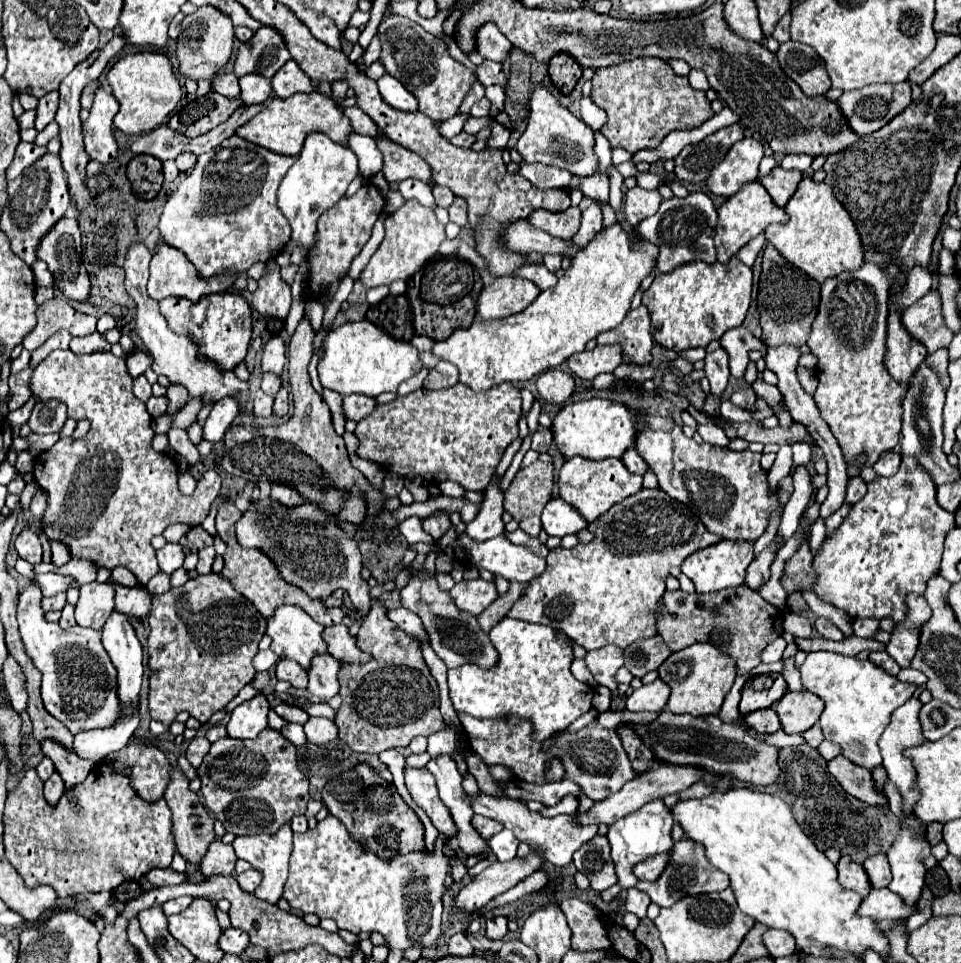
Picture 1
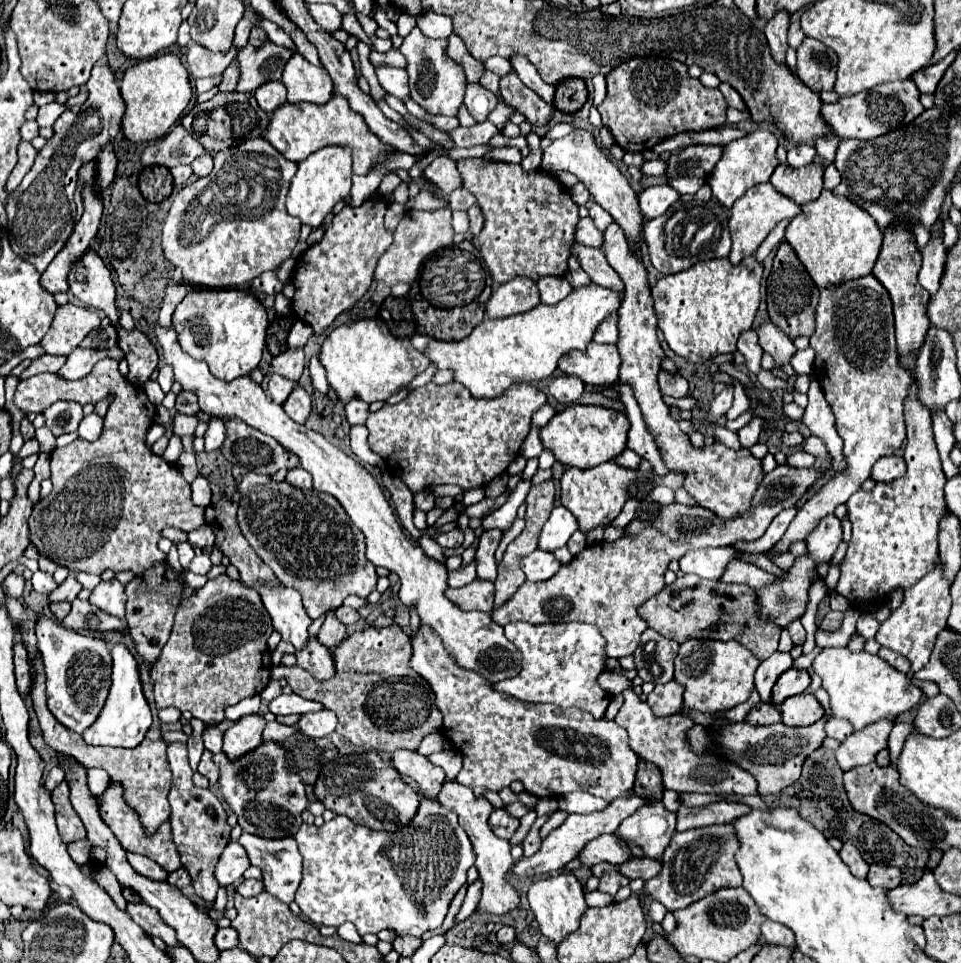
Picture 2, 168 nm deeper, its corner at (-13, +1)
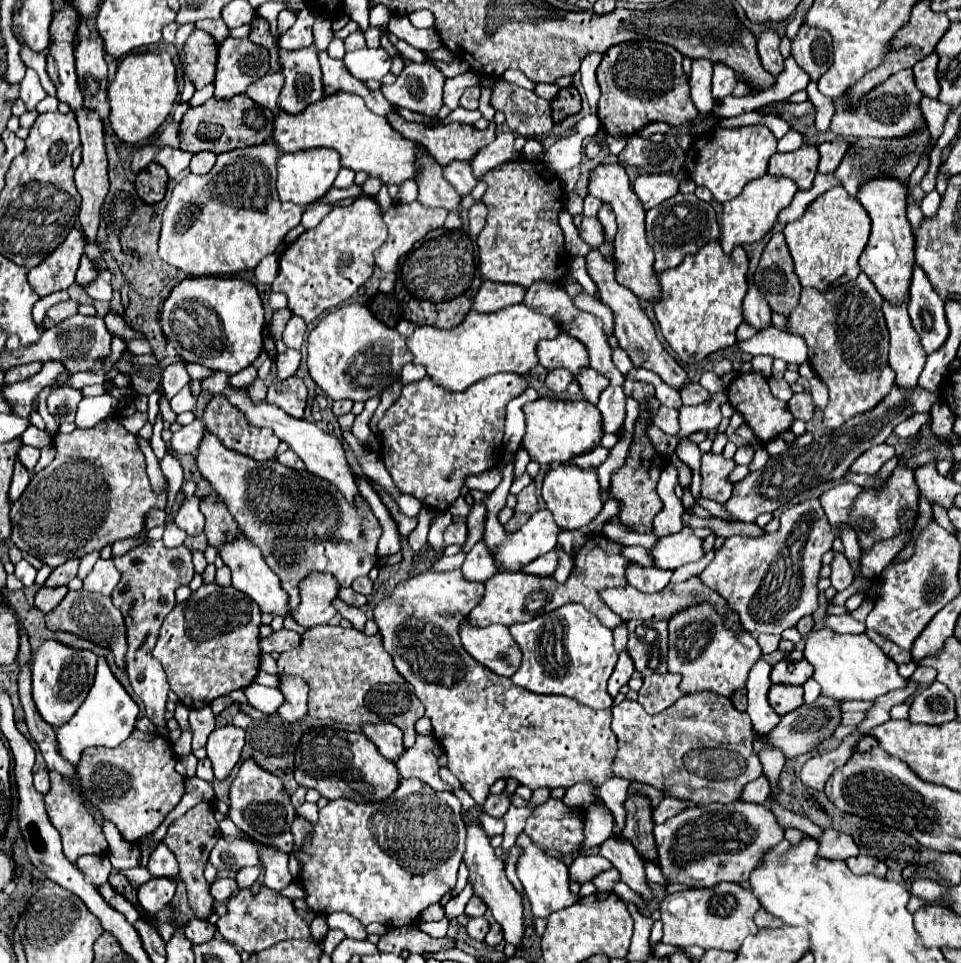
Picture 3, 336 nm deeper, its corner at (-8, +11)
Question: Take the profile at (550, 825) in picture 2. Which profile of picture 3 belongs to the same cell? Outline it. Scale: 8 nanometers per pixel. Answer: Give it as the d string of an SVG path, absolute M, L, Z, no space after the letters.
M578 782L572 788L566 790L566 796L562 798L562 802L566 806L576 806L576 808L588 808L596 798L596 790L592 788L592 784L588 782Z

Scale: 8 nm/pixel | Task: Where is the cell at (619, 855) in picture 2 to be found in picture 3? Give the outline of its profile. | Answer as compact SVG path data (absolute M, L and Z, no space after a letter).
M610 836L608 840L604 840L600 844L600 856L608 858L614 864L614 868L620 872L620 880L626 882L634 892L638 892L646 900L652 898L652 894L646 886L644 864L628 840Z

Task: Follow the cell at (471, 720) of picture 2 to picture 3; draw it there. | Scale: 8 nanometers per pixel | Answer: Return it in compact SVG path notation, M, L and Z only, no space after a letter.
M460 570L454 572L422 572L406 582L400 582L392 594L380 600L374 608L374 620L384 636L384 648L392 654L396 670L412 684L414 694L426 708L426 716L432 720L434 738L446 750L448 768L460 780L464 790L484 804L490 794L490 786L496 780L514 778L530 790L536 788L570 788L578 782L590 782L596 790L610 778L614 778L612 766L616 760L618 738L612 732L612 708L594 710L568 696L544 696L528 692L516 686L510 678L496 676L484 668L468 652L464 652L458 636L458 626L452 620L462 620L470 614L484 596L484 582L470 582Z

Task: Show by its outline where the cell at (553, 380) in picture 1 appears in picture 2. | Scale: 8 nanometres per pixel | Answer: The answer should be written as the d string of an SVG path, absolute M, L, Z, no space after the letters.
M559 374L557 378L551 380L549 384L549 392L553 394L553 398L561 404L573 404L575 400L579 400L579 396L583 394L583 382L577 376L569 376L569 374Z

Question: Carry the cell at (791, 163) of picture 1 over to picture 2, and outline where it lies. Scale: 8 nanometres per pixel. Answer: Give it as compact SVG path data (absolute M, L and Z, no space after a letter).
M799 144L799 146L793 146L789 148L787 152L787 164L793 166L793 168L799 168L799 166L807 166L815 160L817 156L817 150L809 144Z

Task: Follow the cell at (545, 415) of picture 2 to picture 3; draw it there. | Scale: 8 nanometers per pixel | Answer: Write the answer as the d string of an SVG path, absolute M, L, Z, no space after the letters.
M528 388L526 392L522 392L522 396L518 396L516 400L512 400L508 404L506 410L506 434L504 434L504 444L506 448L514 454L518 452L520 444L522 444L522 436L524 436L524 412L522 408L530 402L536 402L540 396L534 388Z

